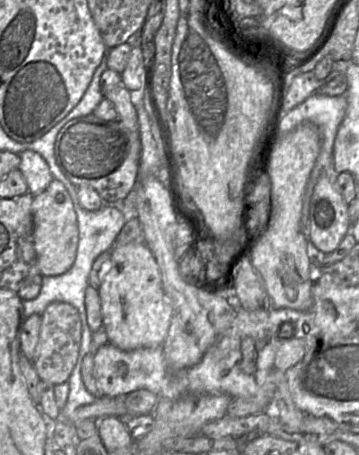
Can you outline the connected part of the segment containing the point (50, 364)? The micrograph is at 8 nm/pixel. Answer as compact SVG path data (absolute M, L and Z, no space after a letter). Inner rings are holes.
M53 302L41 315L39 341L33 365L40 380L53 385L64 383L76 365L81 343L81 321L77 309L66 302Z

